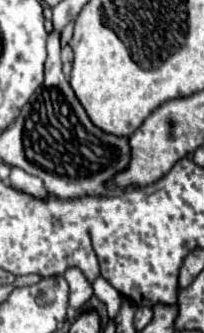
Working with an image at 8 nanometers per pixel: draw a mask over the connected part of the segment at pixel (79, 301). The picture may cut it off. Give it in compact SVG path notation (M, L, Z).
M76 267L68 269L68 271L64 273L64 279L66 279L68 285L70 285L70 305L72 305L74 309L84 307L84 305L88 303L88 299L92 297L92 285L86 281L86 277L84 277Z

